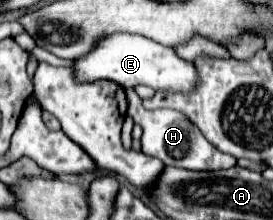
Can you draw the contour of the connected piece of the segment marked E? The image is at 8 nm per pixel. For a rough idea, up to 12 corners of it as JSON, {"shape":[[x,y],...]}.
{"shape":[[111,35],[73,65],[77,81],[189,93],[193,61],[139,35]]}

